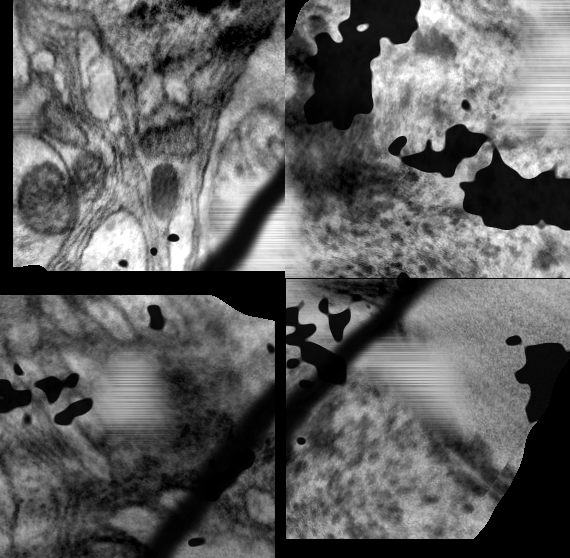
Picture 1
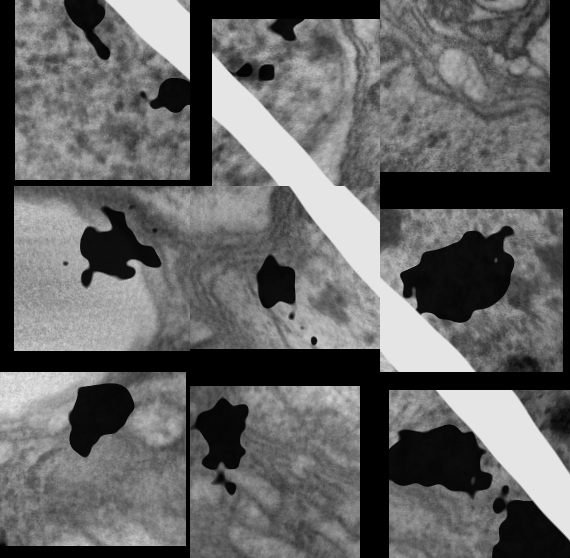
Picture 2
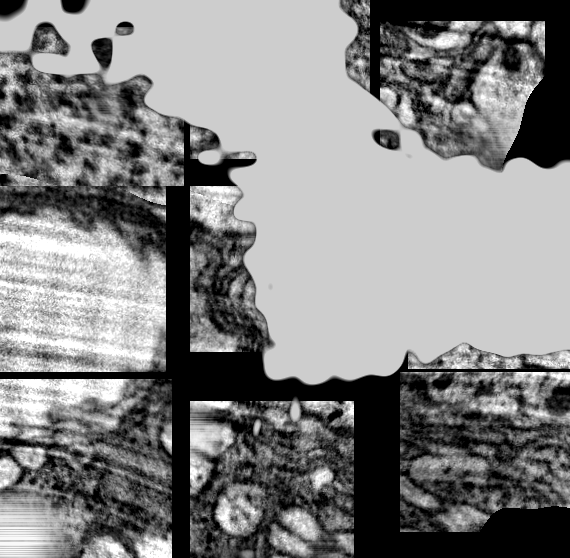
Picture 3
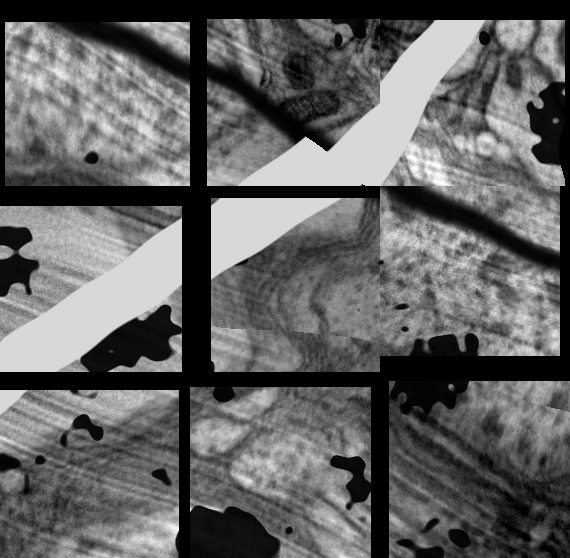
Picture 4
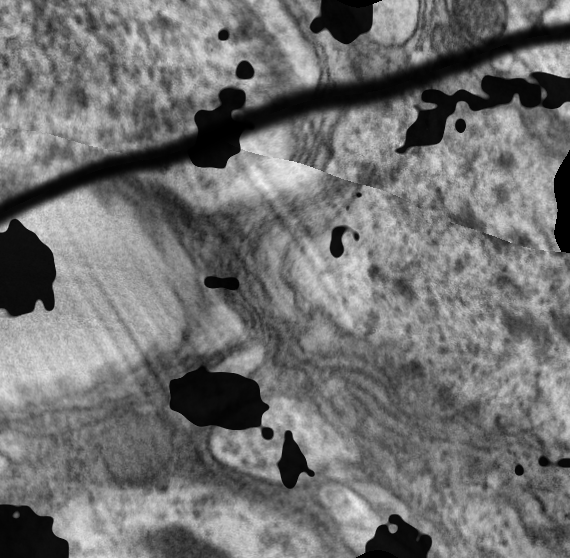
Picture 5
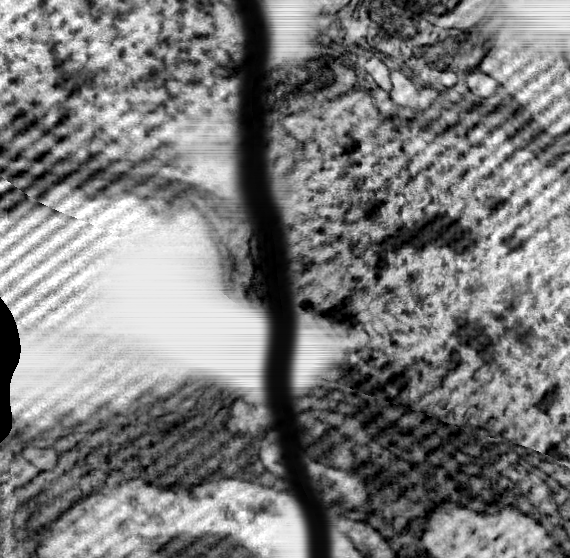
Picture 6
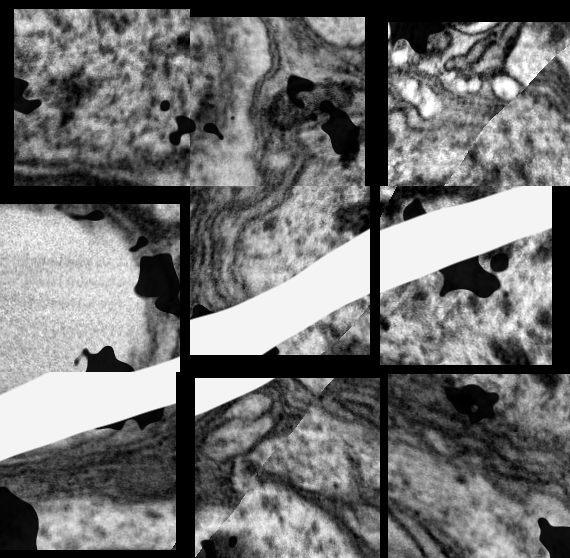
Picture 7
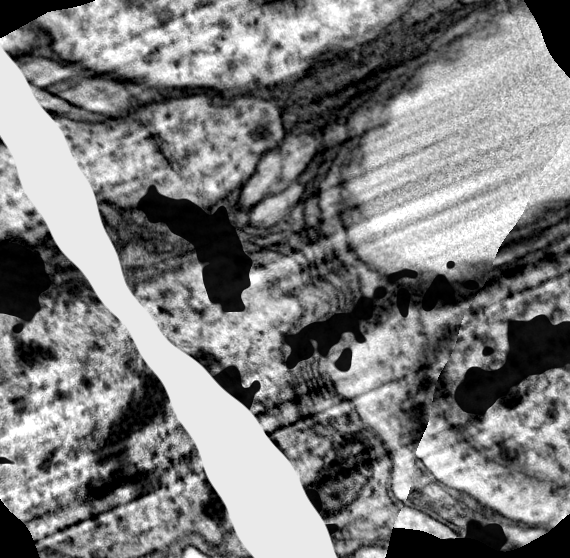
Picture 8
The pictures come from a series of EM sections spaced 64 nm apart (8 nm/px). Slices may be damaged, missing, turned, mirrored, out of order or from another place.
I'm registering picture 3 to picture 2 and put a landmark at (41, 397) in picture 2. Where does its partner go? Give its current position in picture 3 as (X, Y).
(66, 404)

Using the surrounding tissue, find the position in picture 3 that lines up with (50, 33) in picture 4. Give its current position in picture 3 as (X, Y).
(23, 83)

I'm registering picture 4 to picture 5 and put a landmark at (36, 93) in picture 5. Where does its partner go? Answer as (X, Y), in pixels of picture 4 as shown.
(35, 49)

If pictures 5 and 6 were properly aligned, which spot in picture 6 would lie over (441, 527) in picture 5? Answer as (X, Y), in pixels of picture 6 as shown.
(423, 551)

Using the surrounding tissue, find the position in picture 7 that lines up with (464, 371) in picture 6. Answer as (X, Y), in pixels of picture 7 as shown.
(531, 396)

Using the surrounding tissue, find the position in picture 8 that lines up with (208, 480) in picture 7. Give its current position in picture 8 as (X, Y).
(303, 97)

